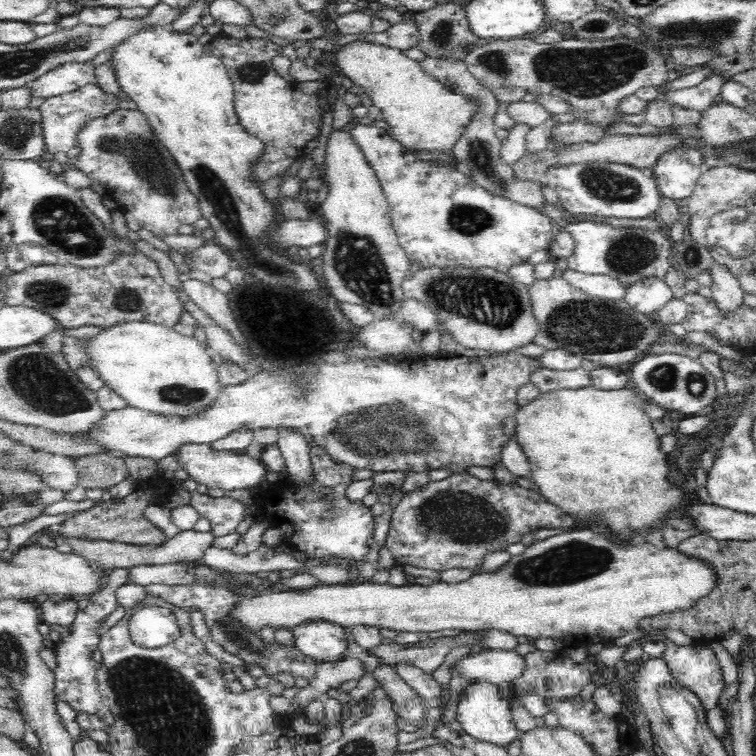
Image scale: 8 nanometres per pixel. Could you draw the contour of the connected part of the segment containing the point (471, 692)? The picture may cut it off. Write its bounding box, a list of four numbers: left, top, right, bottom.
[457,681,519,750]

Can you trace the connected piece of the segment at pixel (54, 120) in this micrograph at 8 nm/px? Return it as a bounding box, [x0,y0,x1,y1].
[39,84,120,157]

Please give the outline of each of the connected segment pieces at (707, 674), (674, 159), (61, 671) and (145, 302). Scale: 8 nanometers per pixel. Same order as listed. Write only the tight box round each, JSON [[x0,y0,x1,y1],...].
[[662,639,724,708],[652,148,707,201],[54,568,128,726],[4,255,185,328]]

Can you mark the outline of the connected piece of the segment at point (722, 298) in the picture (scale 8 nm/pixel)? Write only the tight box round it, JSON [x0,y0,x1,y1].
[708,261,744,312]

